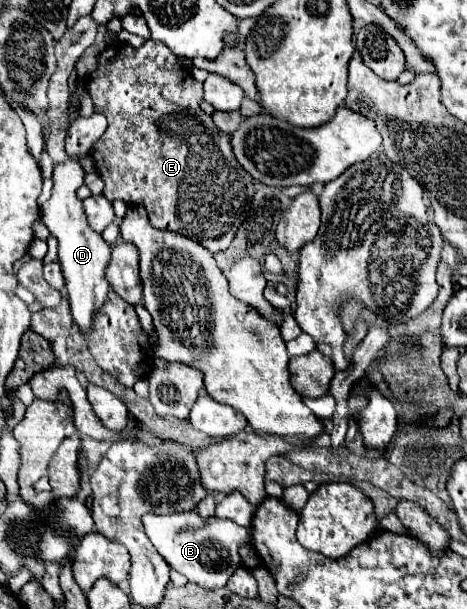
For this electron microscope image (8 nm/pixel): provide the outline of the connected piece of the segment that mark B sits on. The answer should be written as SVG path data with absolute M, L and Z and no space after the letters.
M197 511L189 513L171 513L171 515L143 515L145 533L155 545L155 549L165 557L171 569L185 575L191 583L203 585L207 589L225 587L227 579L235 573L239 563L237 547L239 543L249 543L251 533L245 527L235 527L227 519L207 519L203 521Z

